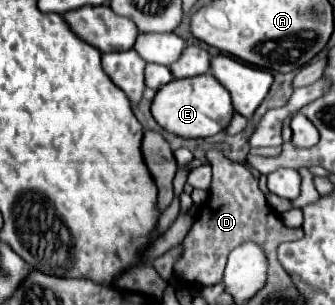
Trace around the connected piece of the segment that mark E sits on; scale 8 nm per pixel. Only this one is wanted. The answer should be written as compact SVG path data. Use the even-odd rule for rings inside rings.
M205 73L187 79L173 79L159 87L151 103L151 115L165 131L185 139L197 139L223 131L233 117L233 105L229 91L215 77L211 77L211 73Z

